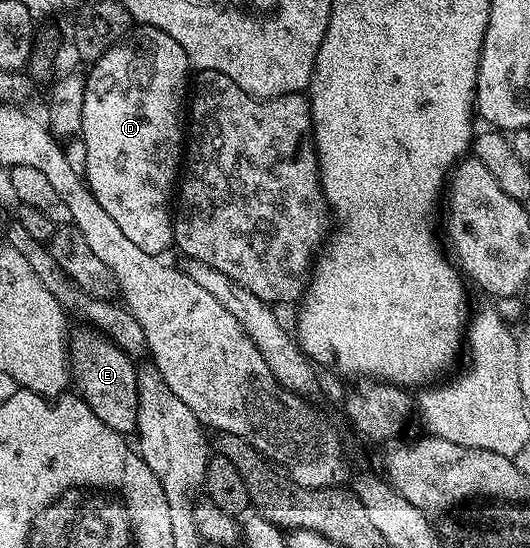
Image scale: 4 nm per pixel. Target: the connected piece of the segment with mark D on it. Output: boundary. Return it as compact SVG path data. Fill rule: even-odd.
M140 25L131 34L112 46L101 59L97 59L95 63L91 64L89 71L92 72L87 72L84 80L82 125L80 126L80 135L83 136L86 143L85 176L87 185L92 190L92 195L98 201L98 205L102 205L102 209L106 209L106 213L110 213L110 218L117 223L118 229L122 229L122 233L126 233L126 237L130 237L130 241L134 241L134 245L138 245L138 249L146 249L146 253L151 255L163 256L165 254L164 250L168 246L171 248L174 243L172 237L174 211L170 204L174 199L174 188L177 186L178 172L182 167L182 152L186 147L186 100L190 95L190 64L188 58L182 49L182 45L178 45L178 41L174 41L174 37L170 37L170 33L166 33L157 27Z

